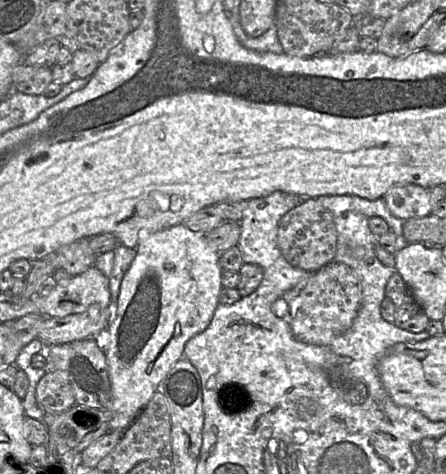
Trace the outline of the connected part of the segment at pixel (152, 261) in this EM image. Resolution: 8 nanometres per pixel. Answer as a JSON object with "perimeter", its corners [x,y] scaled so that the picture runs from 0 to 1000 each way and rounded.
{"perimeter":[[[410,470],[334,492],[312,487],[305,538],[280,576],[262,633],[258,673],[235,711],[235,751],[249,810],[247,909],[280,909],[339,844],[386,772],[410,753],[417,722],[471,684],[498,612],[493,534],[464,511],[460,494],[435,489]]]}

